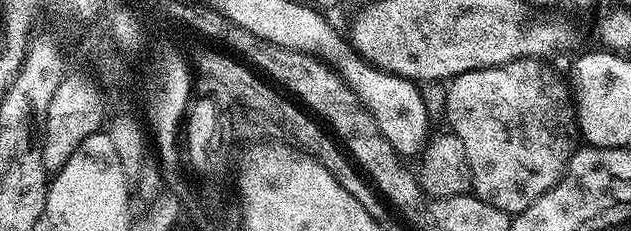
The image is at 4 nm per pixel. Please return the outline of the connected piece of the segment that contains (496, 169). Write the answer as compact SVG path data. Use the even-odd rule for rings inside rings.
M542 58L513 60L500 66L465 72L449 81L447 88L450 89L446 92L446 120L450 123L449 131L456 138L460 138L460 142L464 142L464 154L468 154L470 187L473 195L479 196L484 202L488 202L488 206L496 206L496 210L504 210L511 214L528 210L528 206L532 206L532 202L536 202L536 198L540 198L549 188L553 188L554 185L562 179L563 174L566 173L568 162L574 157L575 152L577 152L580 147L578 113L574 106L571 89L568 87L567 81L565 84L565 82L558 77L557 70L549 68L546 63L547 61Z

